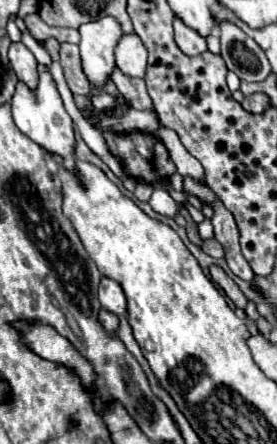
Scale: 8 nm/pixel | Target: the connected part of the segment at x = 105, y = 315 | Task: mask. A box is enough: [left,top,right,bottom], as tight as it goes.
[99,309,119,333]

